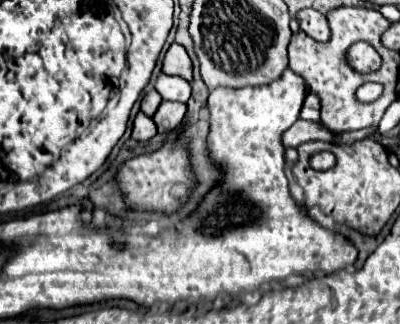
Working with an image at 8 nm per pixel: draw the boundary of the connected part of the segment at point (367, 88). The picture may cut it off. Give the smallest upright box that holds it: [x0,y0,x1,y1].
[356,83,383,102]

